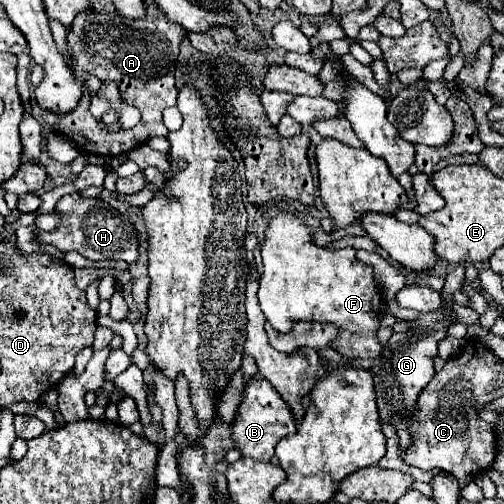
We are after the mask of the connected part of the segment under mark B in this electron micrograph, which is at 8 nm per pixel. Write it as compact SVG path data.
M259 375L251 377L243 389L243 399L233 419L233 425L231 425L231 441L235 449L245 457L251 457L257 461L269 461L273 457L275 443L295 433L295 427L297 423L291 415L291 409L281 399L281 395L275 391L275 387Z

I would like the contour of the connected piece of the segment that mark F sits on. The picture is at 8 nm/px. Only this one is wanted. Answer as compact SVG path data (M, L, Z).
M279 213L269 221L269 229L265 233L265 241L261 245L263 255L263 275L259 281L259 305L267 317L267 321L279 331L289 333L291 323L295 321L317 321L331 323L339 329L339 337L331 343L331 347L349 359L375 359L381 353L381 345L377 339L377 331L381 325L381 295L375 285L373 267L361 263L355 257L355 249L337 249L329 251L319 245L313 245L309 227L293 213Z

